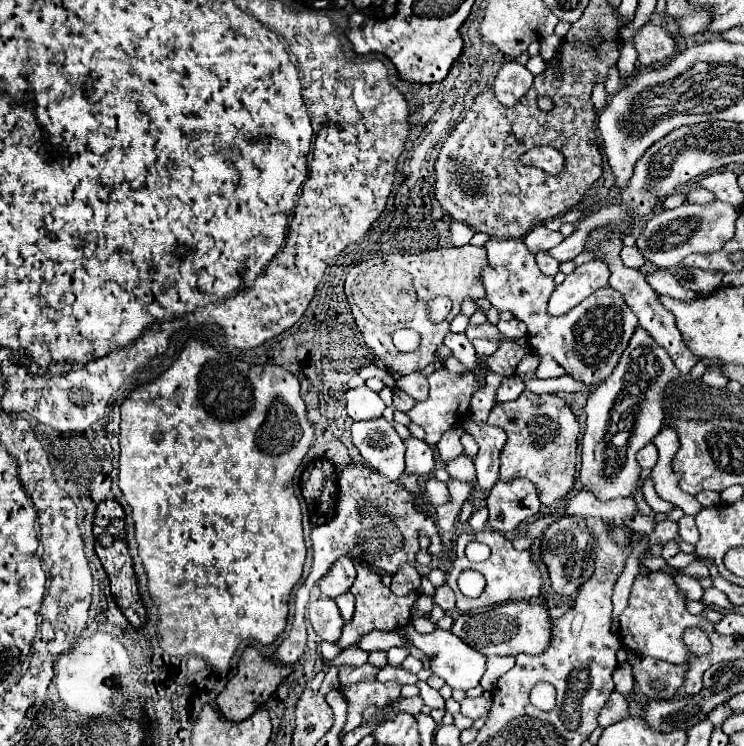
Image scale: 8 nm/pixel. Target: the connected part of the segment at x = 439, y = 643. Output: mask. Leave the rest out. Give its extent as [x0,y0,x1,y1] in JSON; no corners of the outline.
[406,625,486,691]

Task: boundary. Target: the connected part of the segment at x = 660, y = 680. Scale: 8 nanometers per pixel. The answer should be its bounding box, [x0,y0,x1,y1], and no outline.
[628,651,686,701]

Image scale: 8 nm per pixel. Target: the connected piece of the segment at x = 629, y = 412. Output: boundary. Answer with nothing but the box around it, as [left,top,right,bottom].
[580,329,680,501]

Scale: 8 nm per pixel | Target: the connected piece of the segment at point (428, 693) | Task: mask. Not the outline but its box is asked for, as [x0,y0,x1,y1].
[420,683,444,709]

